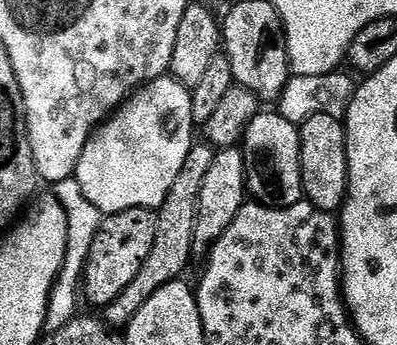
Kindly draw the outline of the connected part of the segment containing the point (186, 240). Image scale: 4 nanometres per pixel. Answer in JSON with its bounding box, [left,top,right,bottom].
[103,145,214,329]

